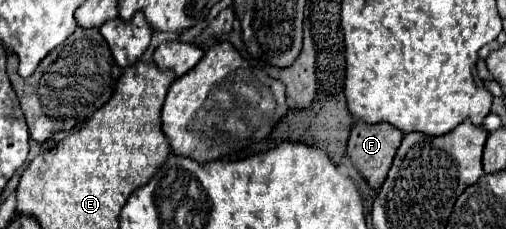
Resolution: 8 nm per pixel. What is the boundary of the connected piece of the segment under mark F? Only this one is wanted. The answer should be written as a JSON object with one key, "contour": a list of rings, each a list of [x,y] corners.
{"contour":[[[358,122],[348,140],[348,158],[354,168],[366,178],[370,188],[380,190],[394,154],[402,142],[402,132],[390,124],[364,124]]]}

